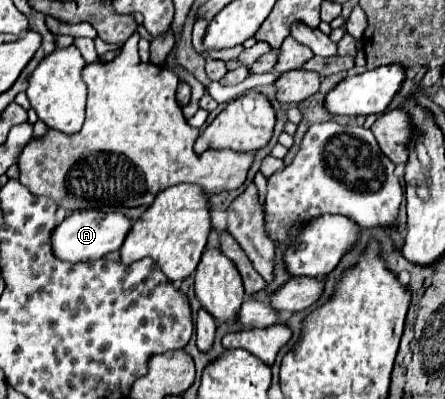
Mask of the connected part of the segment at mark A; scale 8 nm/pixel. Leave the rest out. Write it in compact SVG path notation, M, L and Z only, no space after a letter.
M79 211L63 219L53 231L51 231L51 249L57 259L69 261L69 263L81 263L81 261L95 261L103 255L117 251L127 235L127 229L131 229L131 221L123 213L99 213L99 211Z

